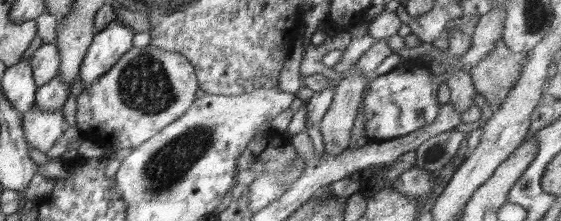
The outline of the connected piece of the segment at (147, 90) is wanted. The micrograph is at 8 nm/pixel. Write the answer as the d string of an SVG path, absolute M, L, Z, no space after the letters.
M147 45L146 47L131 47L116 63L111 70L104 73L93 84L90 84L87 88L83 89L81 94L77 96L77 125L80 135L87 141L94 142L97 146L100 146L104 150L111 148L115 149L137 149L141 144L148 142L155 134L163 131L169 124L173 124L175 120L178 120L187 110L193 105L196 100L197 90L199 90L198 80L195 74L195 67L179 52L169 52L162 48L157 48L153 45Z

